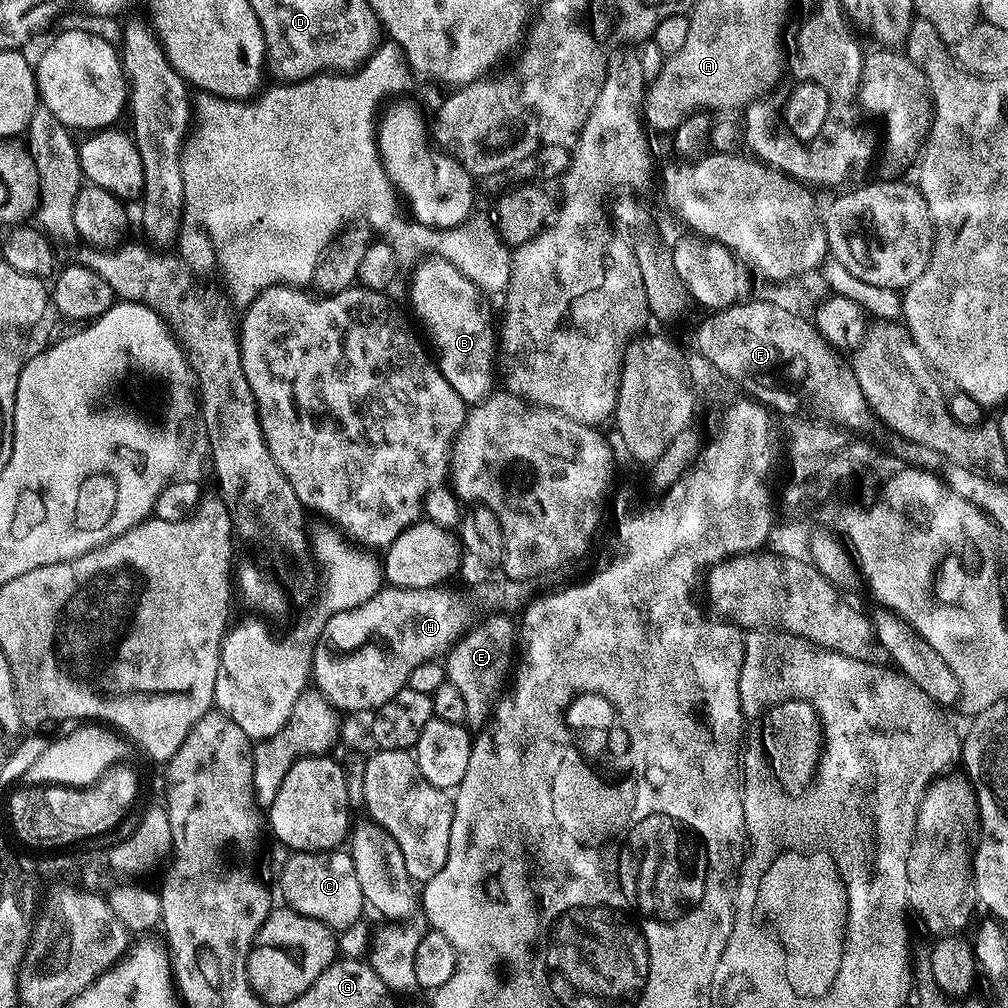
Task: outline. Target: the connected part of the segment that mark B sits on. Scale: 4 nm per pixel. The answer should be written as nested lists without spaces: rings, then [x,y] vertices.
[[[424,258],[412,276],[412,312],[420,319],[422,327],[432,339],[431,347],[436,347],[434,359],[440,366],[440,373],[454,386],[465,405],[483,404],[493,395],[498,384],[498,328],[492,324],[492,316],[484,309],[485,297],[476,284],[462,274],[462,270],[449,260],[441,258]]]

